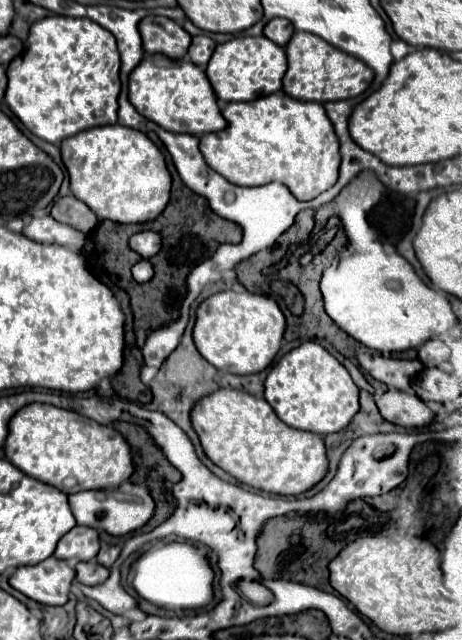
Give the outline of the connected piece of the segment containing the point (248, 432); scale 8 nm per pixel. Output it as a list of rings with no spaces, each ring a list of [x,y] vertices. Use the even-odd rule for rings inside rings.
[[[219,389],[191,411],[191,423],[209,459],[245,485],[275,495],[301,495],[315,487],[329,469],[321,435],[285,425],[265,399],[237,389]]]

